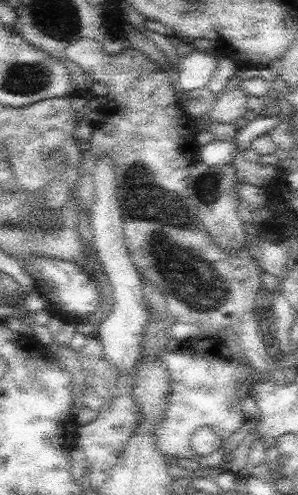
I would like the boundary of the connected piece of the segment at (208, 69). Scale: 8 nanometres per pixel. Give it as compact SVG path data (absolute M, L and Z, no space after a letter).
M189 52L180 62L180 86L182 90L206 90L218 72L218 60L206 52Z

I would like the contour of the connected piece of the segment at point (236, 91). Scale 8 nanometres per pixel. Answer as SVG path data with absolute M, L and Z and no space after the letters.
M239 86L233 88L226 94L217 96L212 112L210 112L210 120L212 123L230 123L235 122L240 117L244 117L248 110L247 90L242 90Z

